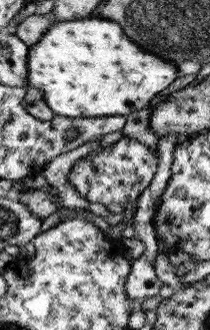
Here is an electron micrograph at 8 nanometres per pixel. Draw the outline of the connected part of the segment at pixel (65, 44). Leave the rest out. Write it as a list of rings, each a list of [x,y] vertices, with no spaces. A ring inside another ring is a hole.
[[[98,16],[53,23],[45,34],[29,47],[28,52],[27,86],[40,90],[48,108],[55,115],[63,117],[128,116],[140,111],[142,107],[151,108],[150,99],[166,89],[177,77],[179,75],[176,63],[144,53],[124,35],[118,23]]]

